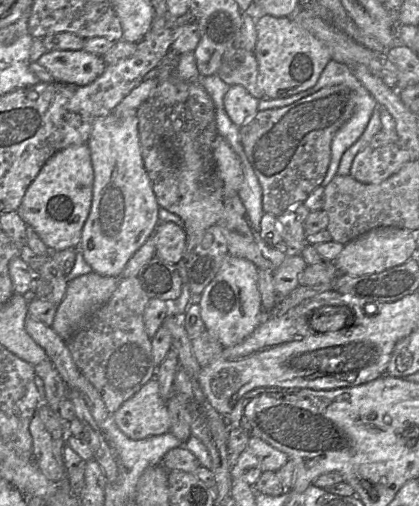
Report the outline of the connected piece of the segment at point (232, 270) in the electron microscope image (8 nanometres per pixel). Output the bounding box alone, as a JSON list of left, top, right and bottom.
[199,255,265,348]

